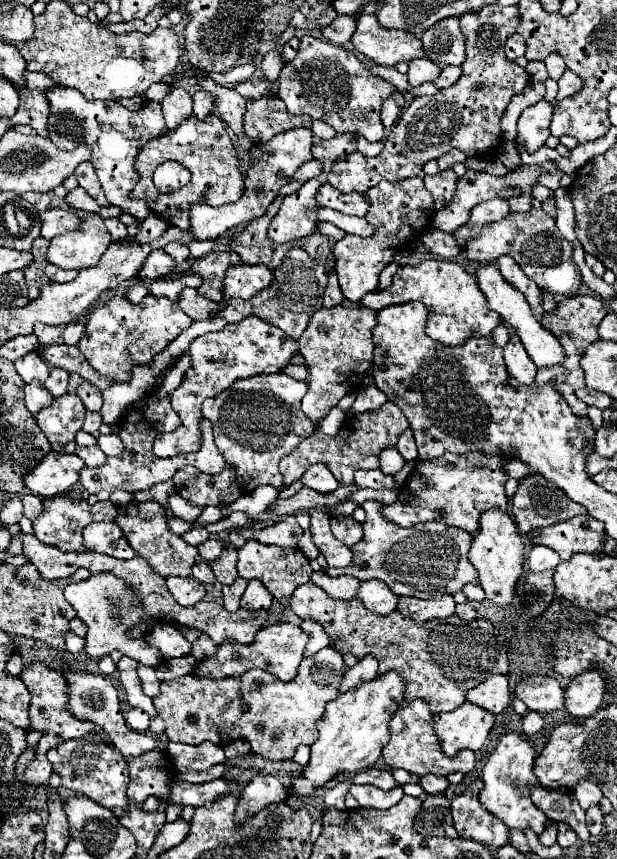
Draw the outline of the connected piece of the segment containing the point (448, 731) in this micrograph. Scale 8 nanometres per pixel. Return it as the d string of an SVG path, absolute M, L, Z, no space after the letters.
M465 702L453 712L435 714L433 730L437 730L437 740L445 756L455 756L465 748L477 752L487 740L493 720L493 714L487 710Z

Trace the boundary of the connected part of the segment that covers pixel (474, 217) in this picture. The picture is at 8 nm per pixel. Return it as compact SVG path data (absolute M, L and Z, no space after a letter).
M497 198L497 200L489 200L485 204L477 204L473 210L471 210L469 221L460 226L455 234L459 246L463 248L465 240L467 238L475 238L481 228L487 224L487 222L497 222L501 218L505 218L509 214L509 204L505 204L503 198Z

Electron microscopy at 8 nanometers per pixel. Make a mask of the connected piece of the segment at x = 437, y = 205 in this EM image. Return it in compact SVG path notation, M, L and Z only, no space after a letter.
M443 170L437 176L425 176L423 182L433 196L433 210L441 210L445 204L449 204L449 198L453 198L453 192L457 188L457 174L453 170Z

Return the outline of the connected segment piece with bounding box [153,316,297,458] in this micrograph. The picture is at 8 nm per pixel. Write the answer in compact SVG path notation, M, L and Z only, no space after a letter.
M249 316L239 324L229 324L221 332L207 332L203 336L197 336L189 344L187 352L191 356L191 368L185 372L181 386L171 394L171 406L179 414L181 426L175 432L157 434L153 444L153 452L157 458L197 452L197 448L201 446L199 422L203 400L221 394L239 378L281 372L283 366L297 354L297 342L291 336L285 336L285 332L277 330L275 326Z

